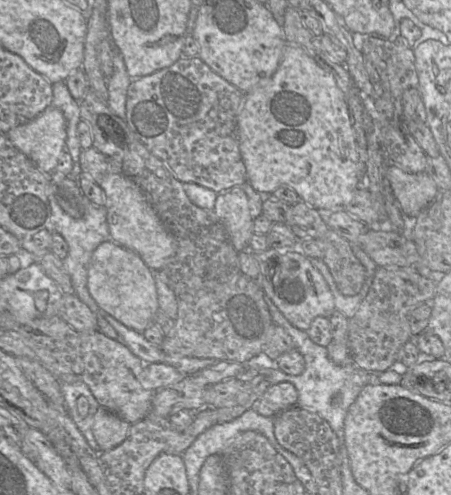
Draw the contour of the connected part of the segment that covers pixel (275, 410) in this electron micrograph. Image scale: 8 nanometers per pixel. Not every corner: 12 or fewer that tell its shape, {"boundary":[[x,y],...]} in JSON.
{"boundary":[[293,384],[270,385],[255,410],[274,417],[296,405]]}

